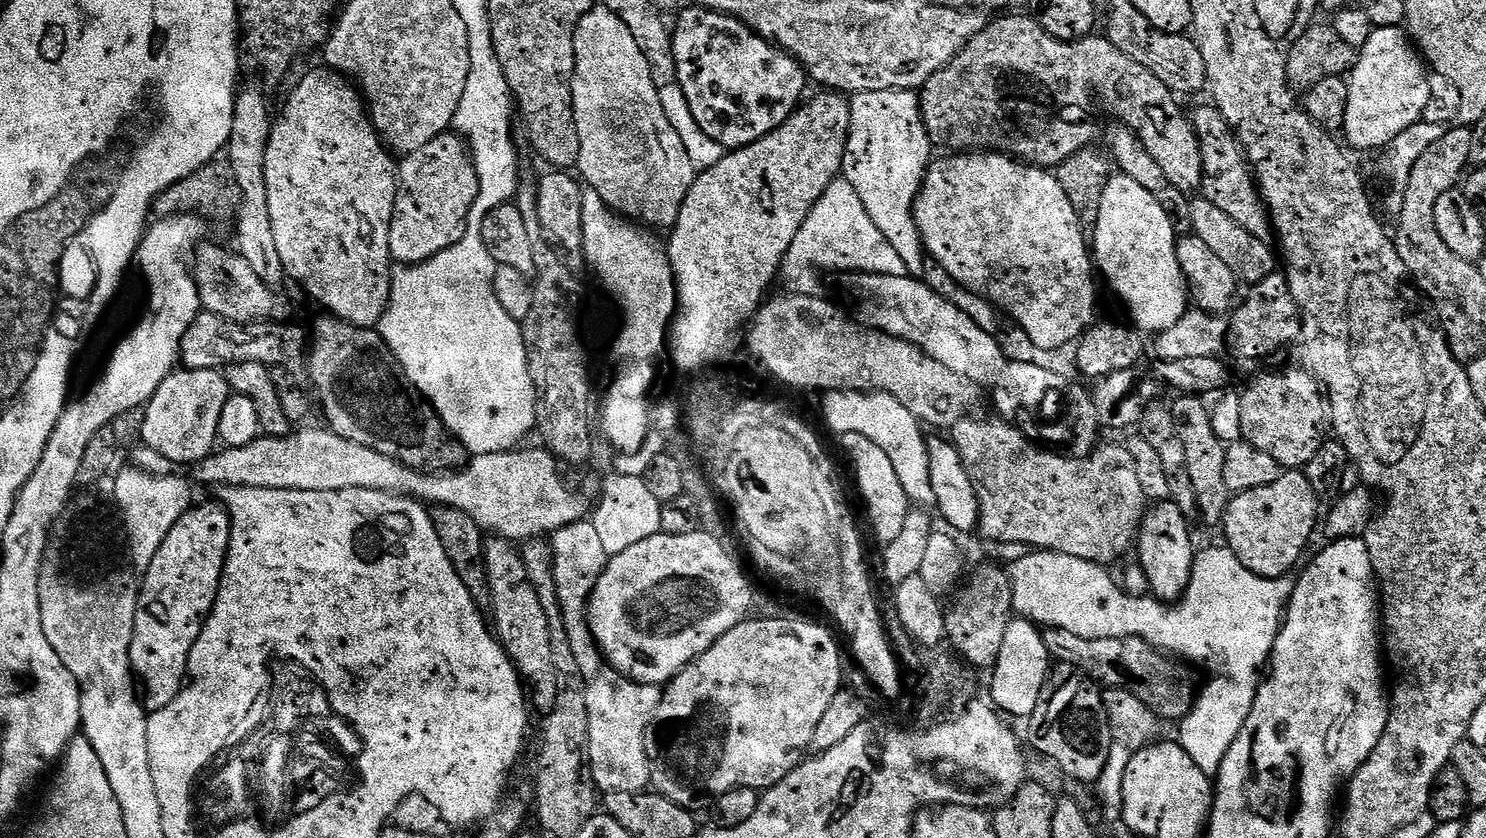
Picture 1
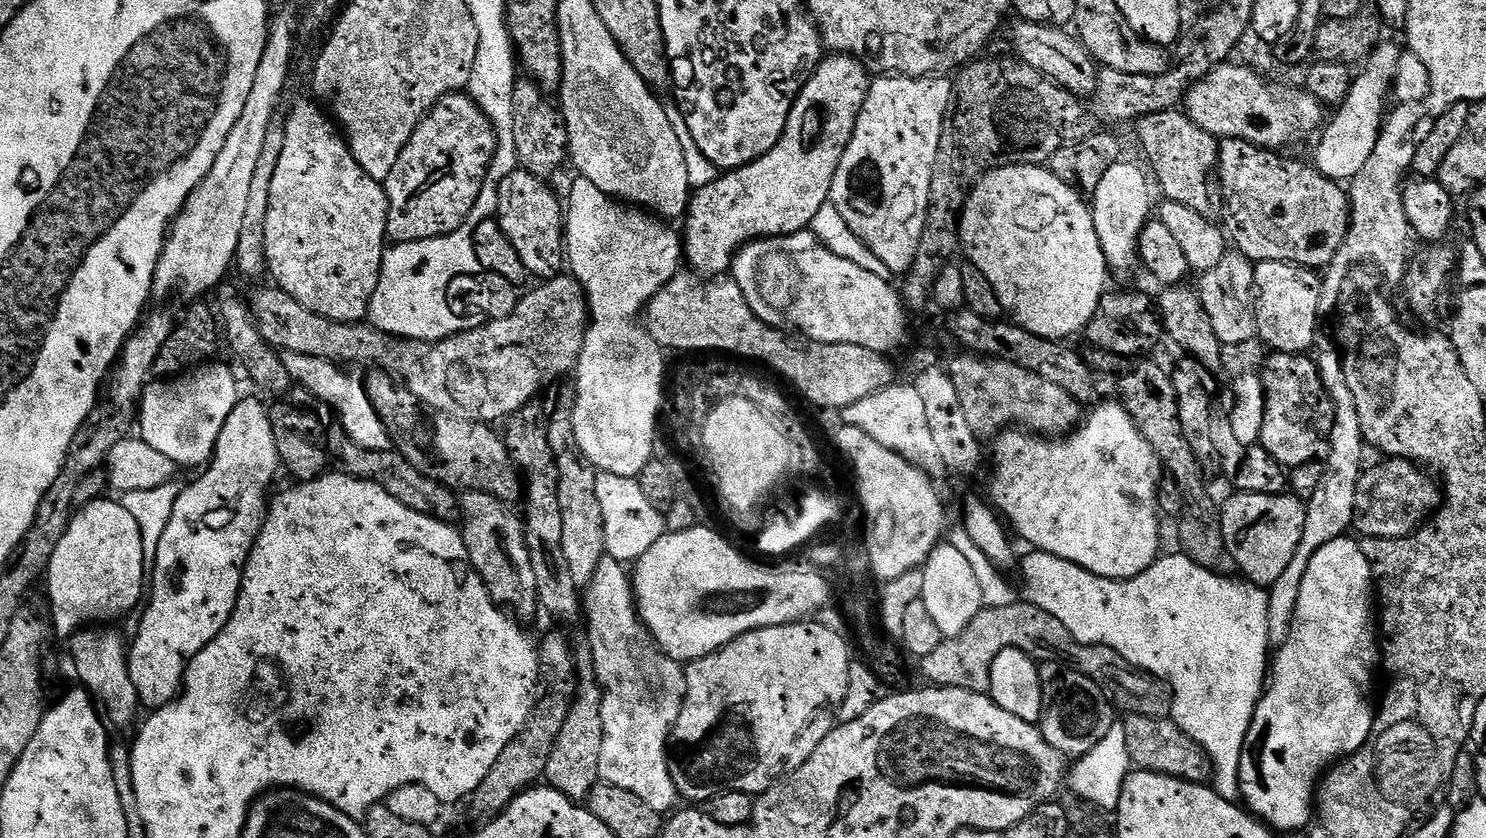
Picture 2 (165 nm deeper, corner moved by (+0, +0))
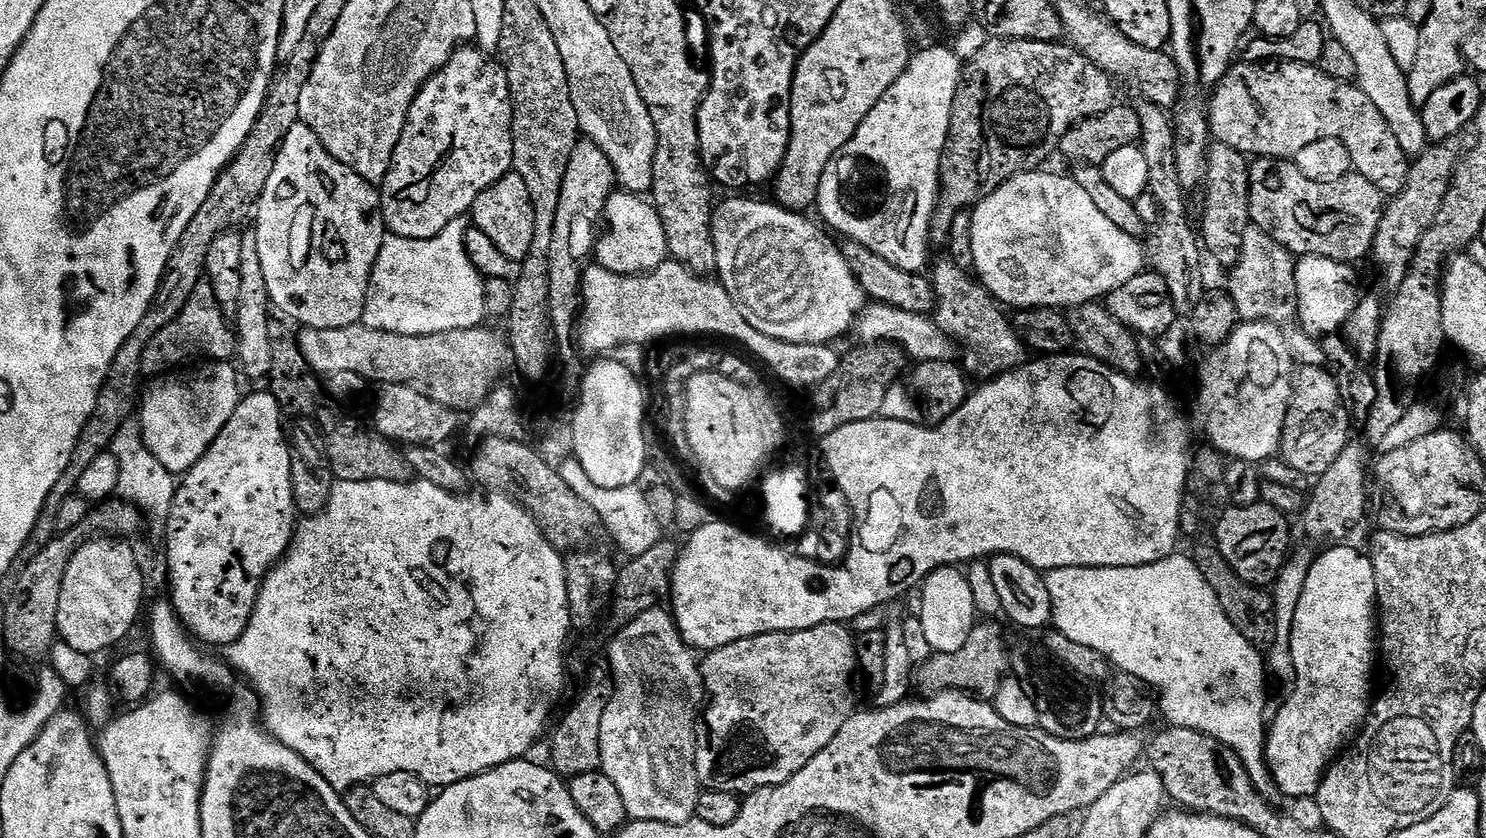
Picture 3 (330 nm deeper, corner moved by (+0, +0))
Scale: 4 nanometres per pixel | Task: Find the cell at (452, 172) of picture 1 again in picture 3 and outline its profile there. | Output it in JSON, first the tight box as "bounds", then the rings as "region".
{"bounds":[378,46,513,240],"region":[[[476,46],[456,49],[446,66],[424,83],[410,106],[392,165],[378,188],[385,229],[393,236],[411,240],[429,240],[442,234],[450,222],[471,213],[478,194],[513,171],[513,154],[512,95],[503,64]]]}

